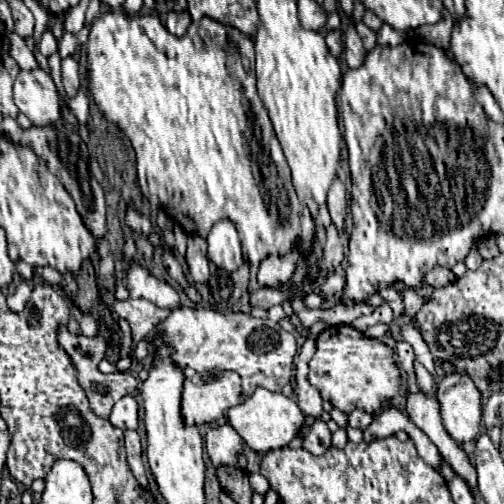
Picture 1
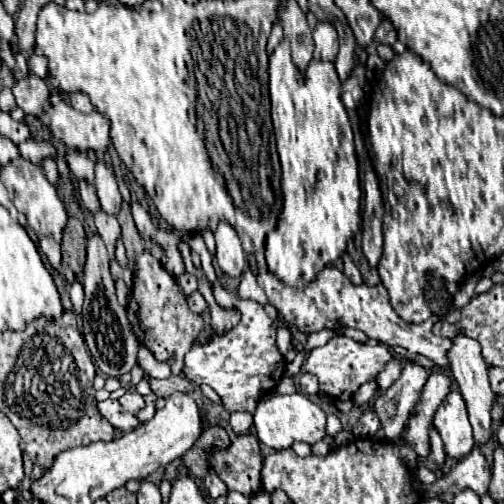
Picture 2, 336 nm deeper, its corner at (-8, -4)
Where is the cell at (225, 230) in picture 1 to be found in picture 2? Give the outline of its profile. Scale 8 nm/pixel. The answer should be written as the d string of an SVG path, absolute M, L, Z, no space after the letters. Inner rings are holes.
M220 222L216 232L216 260L224 274L232 278L240 278L246 266L246 254L242 250L242 244L238 240L236 230L228 222Z

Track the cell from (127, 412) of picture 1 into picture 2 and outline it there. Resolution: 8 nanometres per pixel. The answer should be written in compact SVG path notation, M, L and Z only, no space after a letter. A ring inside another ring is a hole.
M128 390L120 400L118 400L120 404L122 404L122 408L126 410L126 412L130 412L130 414L138 414L144 406L146 406L146 402L144 402L144 398L136 392L136 390Z

